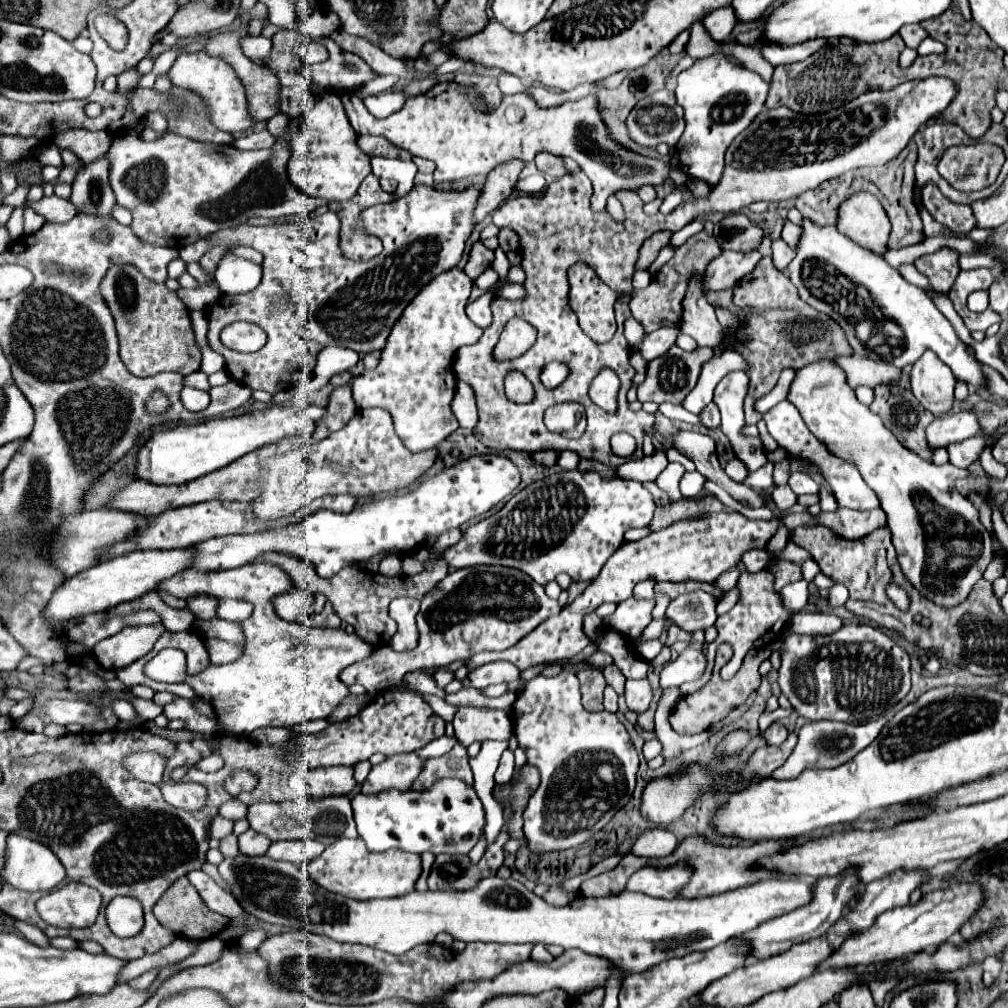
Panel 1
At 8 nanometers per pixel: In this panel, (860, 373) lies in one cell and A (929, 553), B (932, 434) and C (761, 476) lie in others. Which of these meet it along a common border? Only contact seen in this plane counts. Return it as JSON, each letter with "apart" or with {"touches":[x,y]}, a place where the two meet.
{"A":{"touches":[845,374]},"B":"apart","C":"apart"}

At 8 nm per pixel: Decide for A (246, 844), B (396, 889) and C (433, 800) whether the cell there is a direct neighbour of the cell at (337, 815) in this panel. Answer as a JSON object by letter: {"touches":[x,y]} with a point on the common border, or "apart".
{"A":{"touches":[261,834]},"B":{"touches":[340,839]},"C":{"touches":[353,817]}}

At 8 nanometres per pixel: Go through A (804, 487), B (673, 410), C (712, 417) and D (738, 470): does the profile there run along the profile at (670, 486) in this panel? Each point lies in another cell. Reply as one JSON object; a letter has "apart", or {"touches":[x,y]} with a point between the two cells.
{"A":"apart","B":"apart","C":"apart","D":"apart"}

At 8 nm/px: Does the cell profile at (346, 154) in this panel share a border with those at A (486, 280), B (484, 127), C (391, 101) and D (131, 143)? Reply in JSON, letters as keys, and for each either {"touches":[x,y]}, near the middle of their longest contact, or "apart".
{"A":"apart","B":{"touches":[348,119]},"C":"apart","D":{"touches":[287,172]}}

